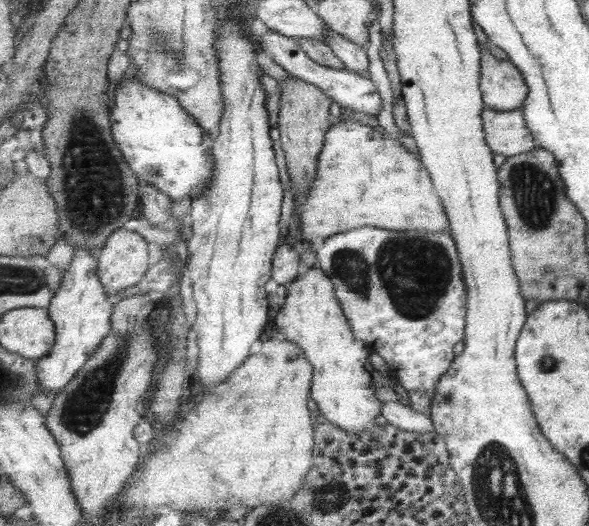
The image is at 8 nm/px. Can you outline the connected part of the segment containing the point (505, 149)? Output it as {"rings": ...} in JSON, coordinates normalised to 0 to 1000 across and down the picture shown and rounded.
{"rings":[[[823,200],[818,221],[827,272],[840,293],[866,300],[913,279],[910,264],[895,240],[888,205],[839,209]]]}

